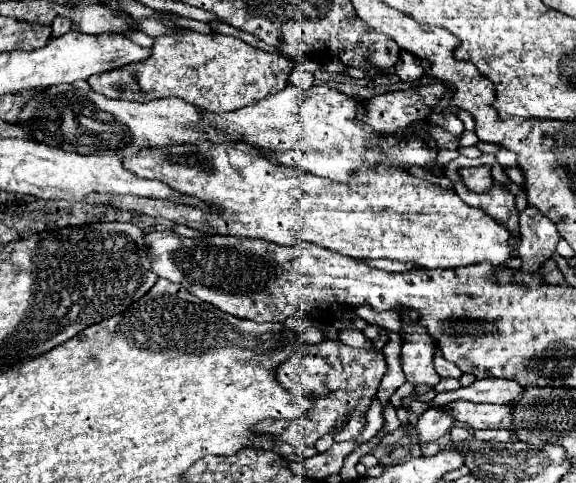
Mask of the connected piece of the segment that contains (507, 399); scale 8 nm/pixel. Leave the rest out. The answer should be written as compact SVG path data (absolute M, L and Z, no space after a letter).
M484 378L484 380L476 380L474 384L470 384L466 388L460 386L458 390L436 394L434 400L432 400L432 404L440 406L440 404L454 402L454 400L510 404L510 402L514 402L518 398L518 394L522 394L522 388L518 386L518 382L500 380L500 378Z

